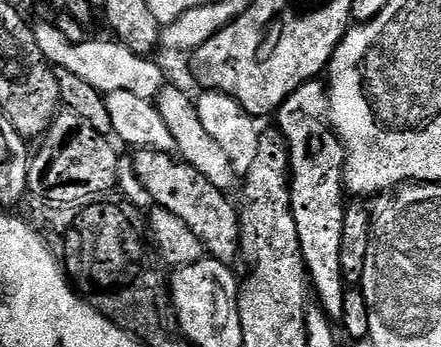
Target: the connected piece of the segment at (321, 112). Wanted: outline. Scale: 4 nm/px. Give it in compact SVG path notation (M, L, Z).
M319 80L306 82L283 101L277 111L277 129L287 141L291 156L291 207L293 218L297 220L297 240L301 240L301 256L307 265L309 286L314 297L315 294L319 297L317 305L327 317L339 320L343 317L349 289L341 268L341 238L349 209L343 181L347 152L331 125L331 96L328 87L321 83Z

